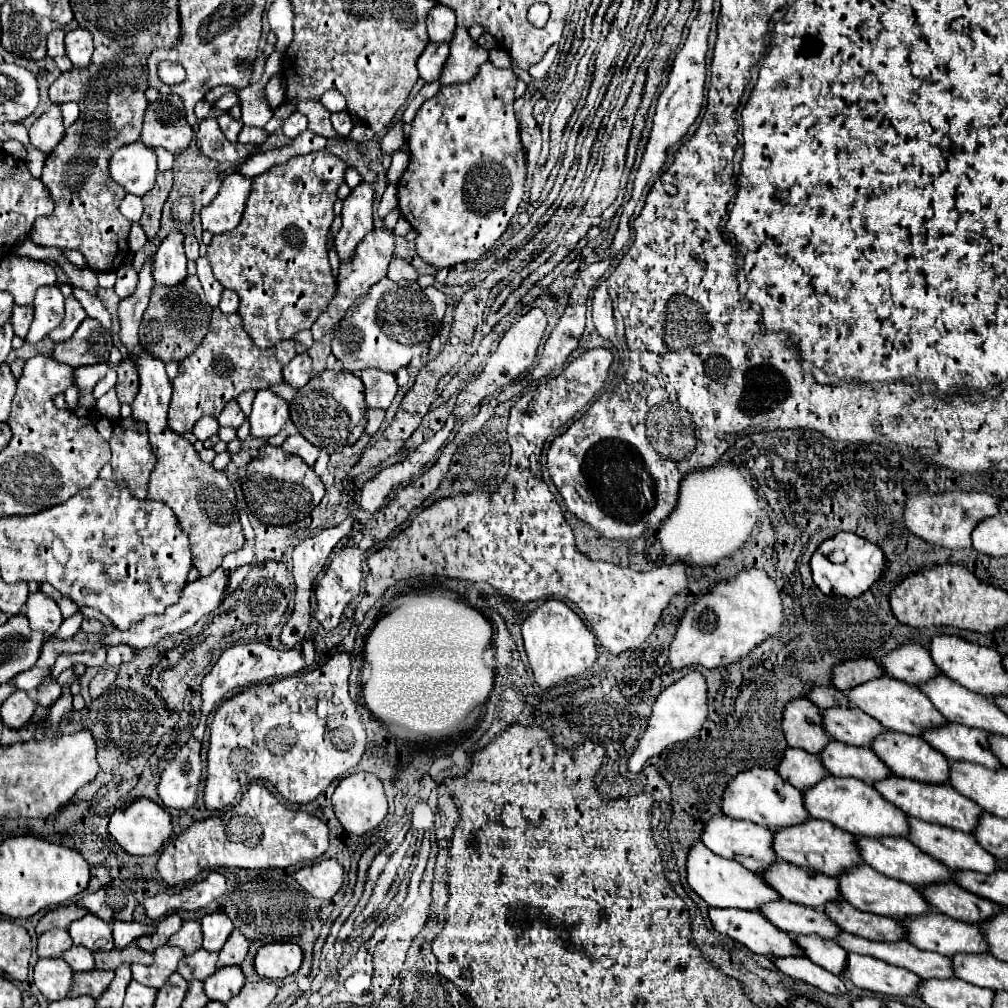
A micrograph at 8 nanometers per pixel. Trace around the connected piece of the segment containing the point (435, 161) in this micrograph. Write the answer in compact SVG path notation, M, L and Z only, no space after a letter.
M484 63L476 81L440 87L440 91L422 105L412 121L408 135L410 165L398 181L398 207L402 217L418 233L414 239L418 257L436 271L484 257L504 235L522 201L526 185L526 153L512 109L514 87L516 75L512 69L498 69L492 63Z

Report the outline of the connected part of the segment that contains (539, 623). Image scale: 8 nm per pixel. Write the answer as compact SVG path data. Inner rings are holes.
M550 599L540 605L528 619L522 623L522 637L534 679L542 689L548 689L566 677L582 675L598 659L596 637L586 629L582 619L562 601Z

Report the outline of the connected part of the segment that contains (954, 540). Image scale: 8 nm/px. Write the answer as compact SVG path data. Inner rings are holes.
M922 491L906 499L904 525L912 535L940 547L948 547L948 549L972 547L970 541L972 529L978 525L980 519L998 513L998 501L1000 499L994 499L992 495L978 493L978 491L966 491L966 493L964 491L946 491L946 493Z

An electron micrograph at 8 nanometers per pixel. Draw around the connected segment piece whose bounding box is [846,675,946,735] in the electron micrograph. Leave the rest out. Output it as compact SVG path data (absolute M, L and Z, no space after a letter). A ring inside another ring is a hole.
M882 675L878 679L872 679L872 681L866 681L862 685L856 685L854 689L848 689L846 697L848 697L850 705L862 709L864 713L874 717L882 727L886 727L890 731L908 733L908 735L920 735L924 729L930 729L930 727L946 723L946 719L928 701L928 697L924 697L924 693L920 693L918 687L908 685L904 681L896 681L896 679L888 677L888 675Z

